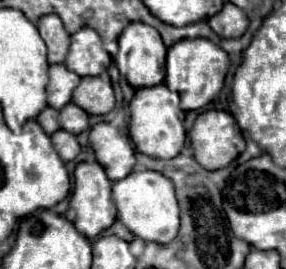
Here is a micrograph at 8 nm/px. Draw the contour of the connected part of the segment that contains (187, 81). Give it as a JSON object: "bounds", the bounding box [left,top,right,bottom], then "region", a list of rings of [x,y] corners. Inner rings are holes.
{"bounds":[165,38,229,111],"region":[[[205,38],[183,39],[167,51],[165,85],[171,91],[179,93],[183,111],[201,109],[207,103],[211,103],[223,89],[227,69],[229,69],[229,57],[219,45]]]}

